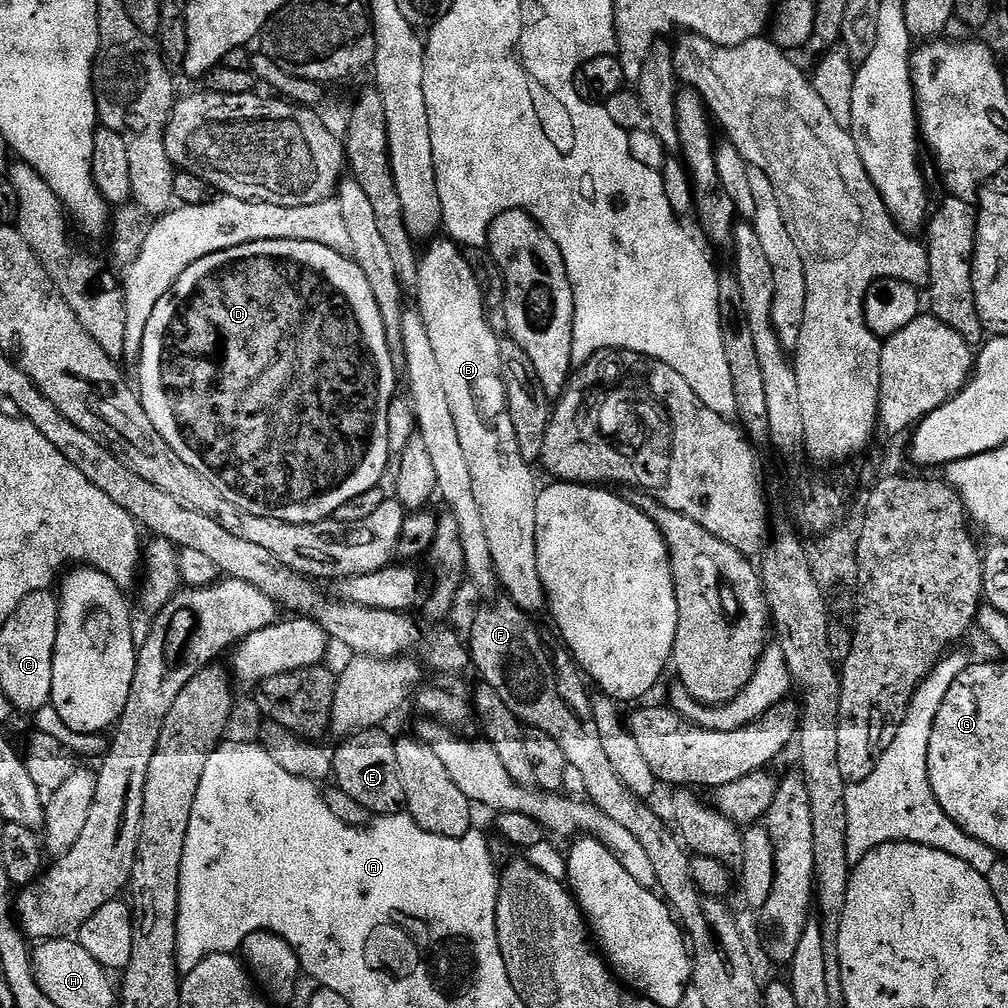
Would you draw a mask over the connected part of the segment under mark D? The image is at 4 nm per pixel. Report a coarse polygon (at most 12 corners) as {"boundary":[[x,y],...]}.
{"boundary":[[250,242],[154,306],[138,395],[250,514],[381,483],[398,368],[351,255]]}

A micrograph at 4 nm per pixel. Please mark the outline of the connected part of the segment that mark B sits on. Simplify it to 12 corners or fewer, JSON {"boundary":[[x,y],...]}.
{"boundary":[[451,238],[419,253],[430,334],[503,595],[546,597],[483,292]]}

